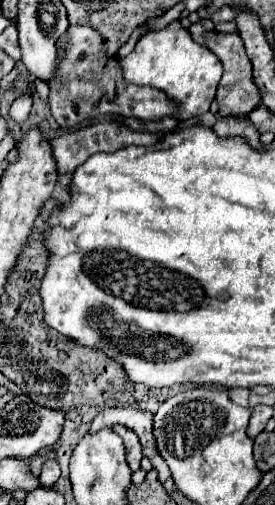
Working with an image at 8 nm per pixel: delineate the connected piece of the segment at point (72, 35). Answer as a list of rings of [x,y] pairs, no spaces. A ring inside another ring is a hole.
[[[69,26],[67,32],[57,40],[57,50],[67,50],[67,54],[57,58],[59,74],[49,82],[49,106],[61,128],[73,128],[105,114],[121,114],[125,118],[135,116],[141,120],[157,122],[177,112],[177,104],[169,100],[165,92],[123,82],[117,60],[103,52],[103,40],[97,30],[89,26]]]

